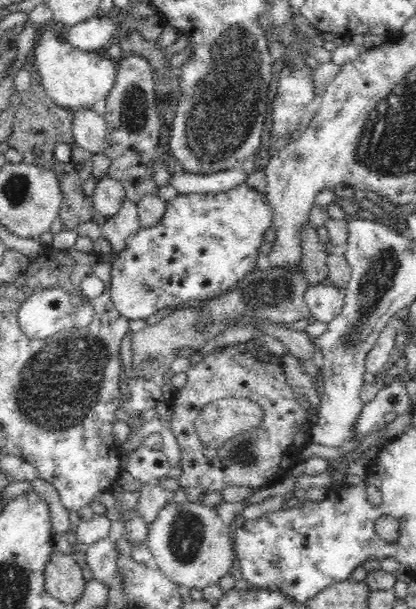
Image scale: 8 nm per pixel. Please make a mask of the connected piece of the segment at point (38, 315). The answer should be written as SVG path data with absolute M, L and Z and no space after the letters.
M59 288L44 289L29 296L19 308L17 319L22 332L32 339L50 338L58 335L62 330L74 328L74 318L84 322L86 318L92 318L92 305L81 294L74 295L67 290Z

